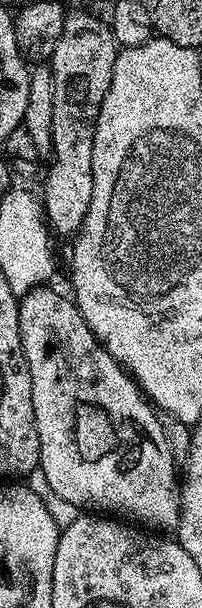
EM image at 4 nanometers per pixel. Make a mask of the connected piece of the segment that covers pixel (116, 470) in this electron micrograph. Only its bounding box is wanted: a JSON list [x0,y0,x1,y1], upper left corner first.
[19,288,181,531]

